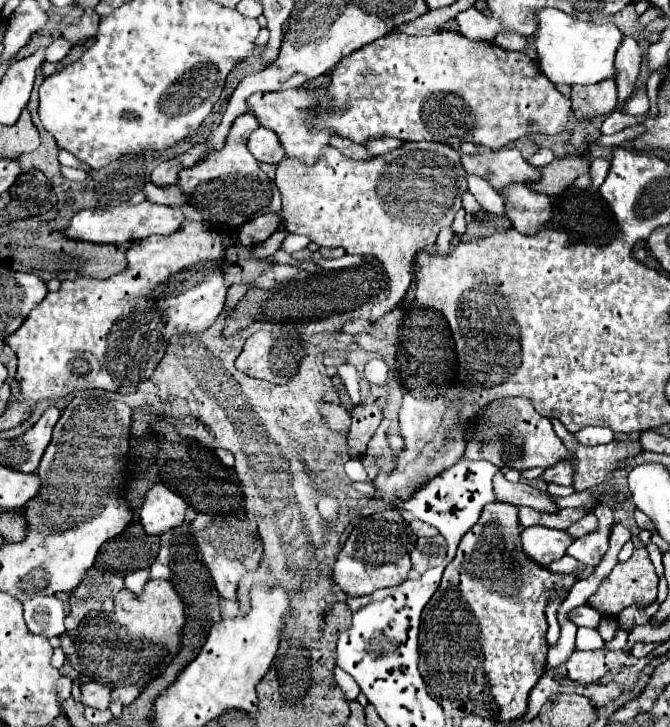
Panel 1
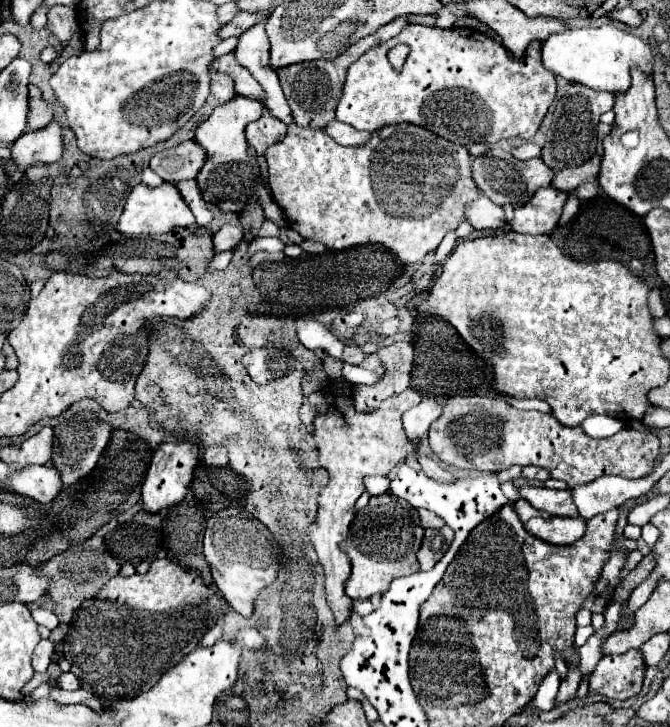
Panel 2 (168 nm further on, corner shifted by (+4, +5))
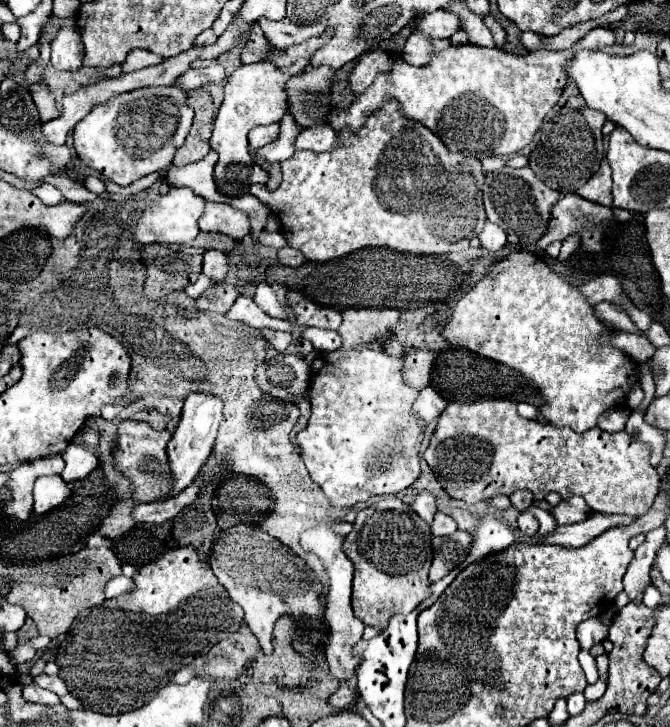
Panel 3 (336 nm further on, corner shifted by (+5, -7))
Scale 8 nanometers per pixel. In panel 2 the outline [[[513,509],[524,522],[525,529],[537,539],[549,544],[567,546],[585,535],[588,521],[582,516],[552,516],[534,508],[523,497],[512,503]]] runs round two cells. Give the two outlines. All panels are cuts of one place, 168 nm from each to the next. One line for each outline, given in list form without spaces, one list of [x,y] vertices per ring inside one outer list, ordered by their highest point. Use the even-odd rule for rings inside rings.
[[[521,497],[520,500],[512,503],[512,506],[513,509],[515,509],[515,512],[519,515],[519,518],[524,523],[535,517],[541,517],[546,519],[551,518],[551,515],[541,510],[537,510],[537,508],[534,508],[531,504],[529,504],[527,500],[524,500],[523,497]]]
[[[552,516],[549,519],[535,517],[524,523],[525,529],[537,539],[549,544],[567,546],[585,535],[588,521],[582,516]]]

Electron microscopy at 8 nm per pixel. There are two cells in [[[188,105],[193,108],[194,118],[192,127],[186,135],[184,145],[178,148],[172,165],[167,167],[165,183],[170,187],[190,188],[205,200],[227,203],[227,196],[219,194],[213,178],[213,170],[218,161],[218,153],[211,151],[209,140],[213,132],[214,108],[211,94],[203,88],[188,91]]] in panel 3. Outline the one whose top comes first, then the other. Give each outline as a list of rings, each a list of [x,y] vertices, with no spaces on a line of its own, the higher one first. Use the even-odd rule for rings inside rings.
[[[203,88],[188,91],[188,105],[193,108],[192,127],[186,135],[184,145],[178,148],[172,165],[185,166],[202,160],[211,152],[209,140],[213,132],[214,108],[211,94]]]
[[[208,152],[202,160],[185,166],[167,167],[165,183],[170,187],[190,188],[205,200],[227,203],[227,196],[219,194],[213,178],[213,170],[218,161],[217,152]]]

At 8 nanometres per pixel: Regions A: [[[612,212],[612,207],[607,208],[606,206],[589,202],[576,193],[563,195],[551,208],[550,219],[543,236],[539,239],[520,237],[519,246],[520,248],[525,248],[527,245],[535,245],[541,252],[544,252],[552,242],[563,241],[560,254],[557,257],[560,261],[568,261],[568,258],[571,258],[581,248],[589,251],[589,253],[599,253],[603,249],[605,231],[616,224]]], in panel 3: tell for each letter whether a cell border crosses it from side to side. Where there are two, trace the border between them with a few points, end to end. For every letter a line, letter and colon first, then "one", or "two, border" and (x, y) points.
A: two, border (562, 240), (576, 232), (580, 237), (580, 245), (582, 247)

